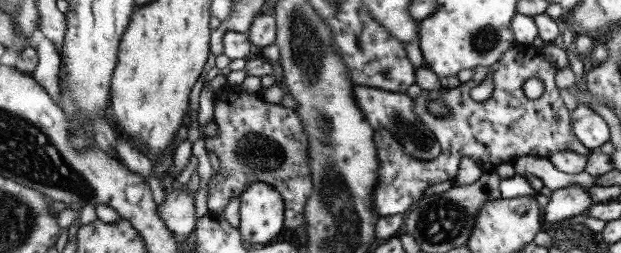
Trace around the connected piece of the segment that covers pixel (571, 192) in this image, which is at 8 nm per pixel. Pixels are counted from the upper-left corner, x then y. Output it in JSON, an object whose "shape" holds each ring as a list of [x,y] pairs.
{"shape":[[[576,184],[554,190],[544,207],[543,221],[560,223],[564,219],[584,214],[594,203],[584,188]]]}

